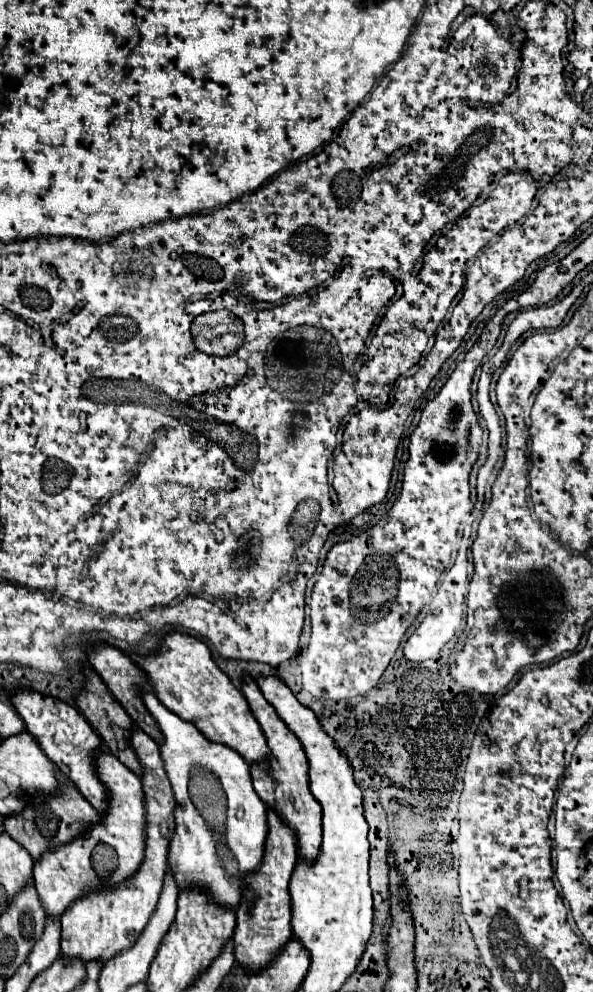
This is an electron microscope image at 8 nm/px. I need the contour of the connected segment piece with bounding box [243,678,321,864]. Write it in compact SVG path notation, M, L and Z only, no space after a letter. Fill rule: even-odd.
M243 680L243 694L251 706L253 716L257 718L261 730L267 736L267 744L271 748L271 760L269 760L269 772L263 772L257 766L251 766L251 774L253 774L253 786L255 792L259 794L259 798L271 806L279 818L283 820L283 824L287 824L295 836L297 836L297 852L299 858L305 860L307 864L315 862L315 858L319 856L321 850L321 806L319 802L313 798L313 794L309 792L309 782L307 782L307 758L305 752L299 744L299 740L295 738L295 734L279 720L279 716L275 714L273 706L267 704L267 700L263 698L259 686L255 684L255 680Z

